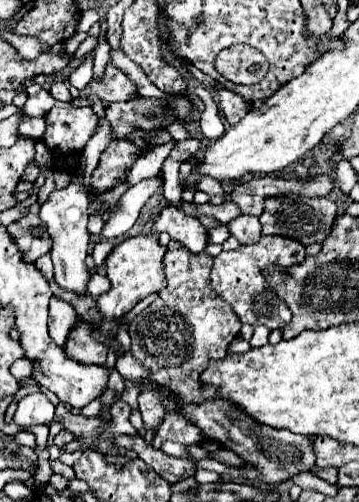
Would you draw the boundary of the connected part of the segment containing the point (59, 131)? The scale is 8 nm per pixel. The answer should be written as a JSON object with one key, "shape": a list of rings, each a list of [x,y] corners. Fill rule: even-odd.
{"shape":[[[91,106],[81,108],[51,108],[45,116],[47,132],[43,136],[45,144],[59,150],[63,156],[81,154],[85,142],[93,136],[99,116]]]}

